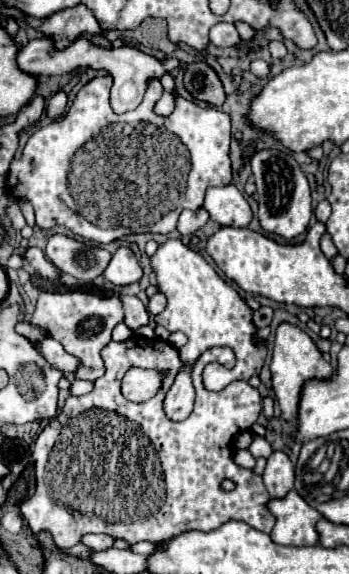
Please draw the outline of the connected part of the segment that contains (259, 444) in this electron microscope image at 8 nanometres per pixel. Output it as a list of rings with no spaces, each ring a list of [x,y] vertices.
[[[255,435],[253,443],[249,447],[250,453],[255,459],[259,457],[268,458],[272,453],[272,448],[265,438],[262,436]]]

